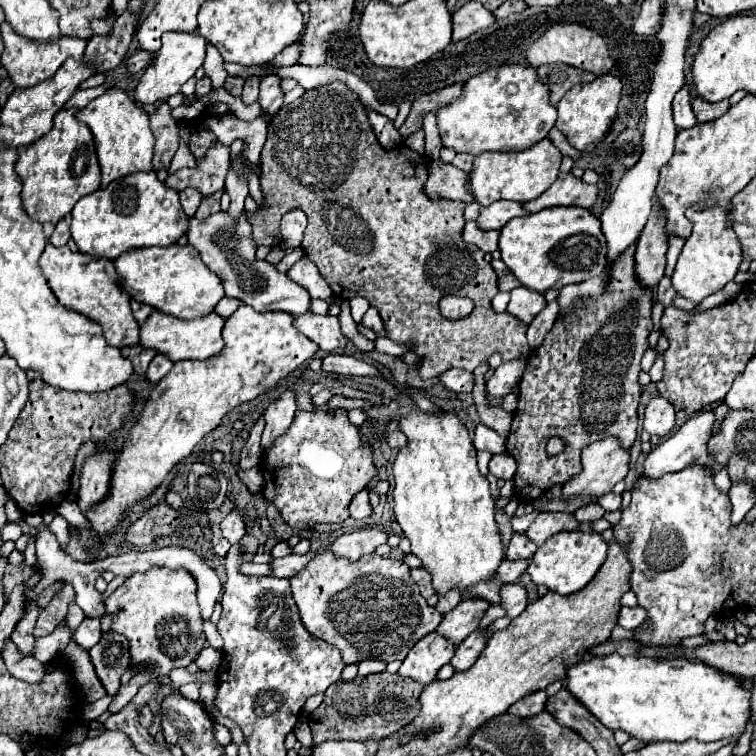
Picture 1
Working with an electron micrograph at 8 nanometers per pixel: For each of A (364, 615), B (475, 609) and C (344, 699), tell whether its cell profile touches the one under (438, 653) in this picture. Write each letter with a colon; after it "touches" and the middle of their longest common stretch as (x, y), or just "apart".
A: touches (417, 642)
B: touches (447, 638)
C: touches (411, 678)

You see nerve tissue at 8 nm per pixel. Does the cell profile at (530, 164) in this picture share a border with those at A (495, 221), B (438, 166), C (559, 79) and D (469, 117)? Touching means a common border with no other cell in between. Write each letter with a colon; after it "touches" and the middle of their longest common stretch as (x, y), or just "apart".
A: touches (502, 199)
B: touches (468, 187)
C: apart
D: touches (511, 151)

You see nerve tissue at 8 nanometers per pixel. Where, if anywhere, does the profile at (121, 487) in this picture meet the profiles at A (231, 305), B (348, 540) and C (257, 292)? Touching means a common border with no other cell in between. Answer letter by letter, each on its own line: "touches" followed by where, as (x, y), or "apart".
A: touches (233, 312)
B: apart
C: touches (268, 310)

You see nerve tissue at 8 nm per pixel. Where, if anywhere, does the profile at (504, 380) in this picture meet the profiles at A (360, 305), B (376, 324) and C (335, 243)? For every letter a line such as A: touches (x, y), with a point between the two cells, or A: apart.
A: apart
B: apart
C: touches (515, 358)

